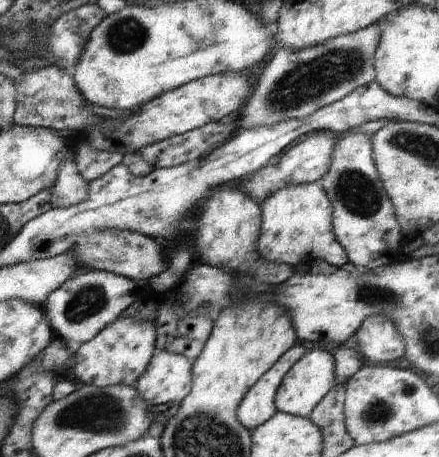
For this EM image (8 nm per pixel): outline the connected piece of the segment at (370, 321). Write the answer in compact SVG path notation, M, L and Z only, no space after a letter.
M385 314L367 316L356 334L357 350L368 364L393 362L405 354L403 336Z

